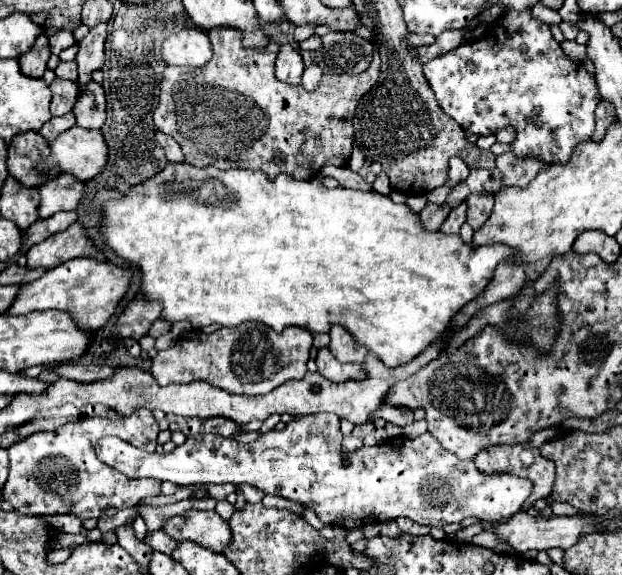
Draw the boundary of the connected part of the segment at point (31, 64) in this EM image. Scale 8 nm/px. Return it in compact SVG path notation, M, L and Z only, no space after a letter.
M45 35L37 37L33 49L29 49L29 53L23 53L19 57L19 65L21 71L29 77L41 77L43 71L47 69L47 59L49 59L51 51L49 51L49 41Z

